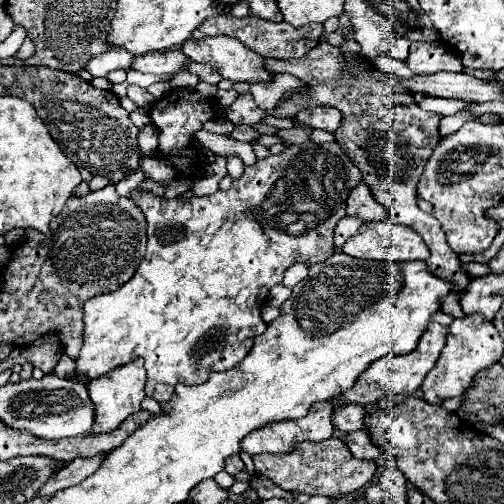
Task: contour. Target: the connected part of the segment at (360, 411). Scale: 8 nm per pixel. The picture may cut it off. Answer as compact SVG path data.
M346 404L346 406L334 406L334 416L332 416L332 424L342 430L342 432L354 432L354 430L362 430L362 418L364 418L366 410L364 406L358 404Z

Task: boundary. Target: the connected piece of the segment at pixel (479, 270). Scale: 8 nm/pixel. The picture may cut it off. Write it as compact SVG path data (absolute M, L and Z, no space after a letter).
M470 262L470 264L462 264L462 268L472 276L482 276L482 274L488 274L490 272L490 266L488 264L480 264L480 262Z

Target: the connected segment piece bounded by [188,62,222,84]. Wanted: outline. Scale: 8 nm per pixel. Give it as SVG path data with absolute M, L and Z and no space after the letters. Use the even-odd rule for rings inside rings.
M190 62L188 64L188 70L192 74L196 74L202 82L208 82L208 84L218 84L222 80L222 76L218 72L214 72L214 68L206 66L206 64L196 64L196 62Z

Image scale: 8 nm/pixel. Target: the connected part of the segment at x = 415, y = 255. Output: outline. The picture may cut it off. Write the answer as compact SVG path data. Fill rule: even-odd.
M392 220L364 222L358 234L346 240L342 252L354 258L388 260L388 262L426 260L430 256L418 232L402 224L394 224Z

